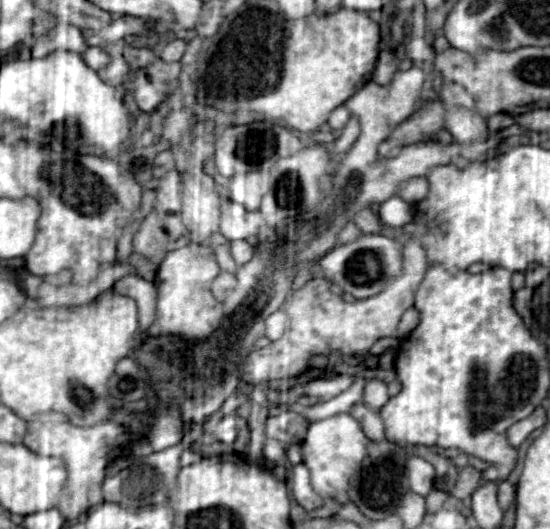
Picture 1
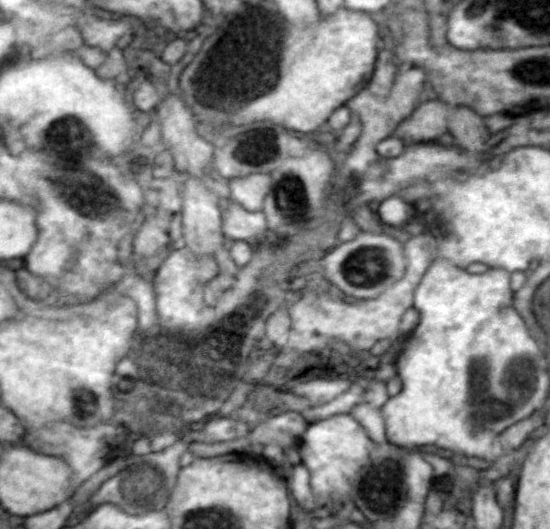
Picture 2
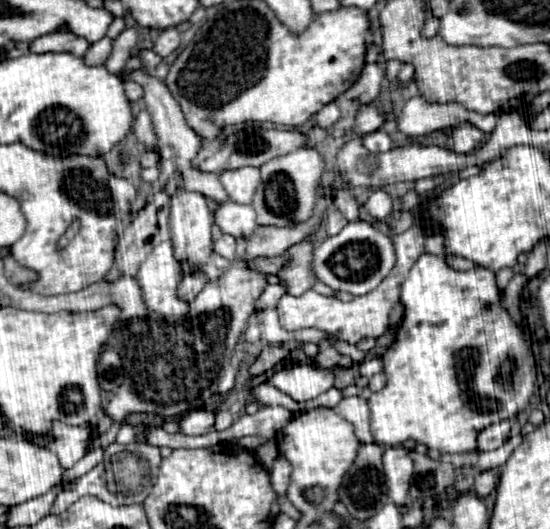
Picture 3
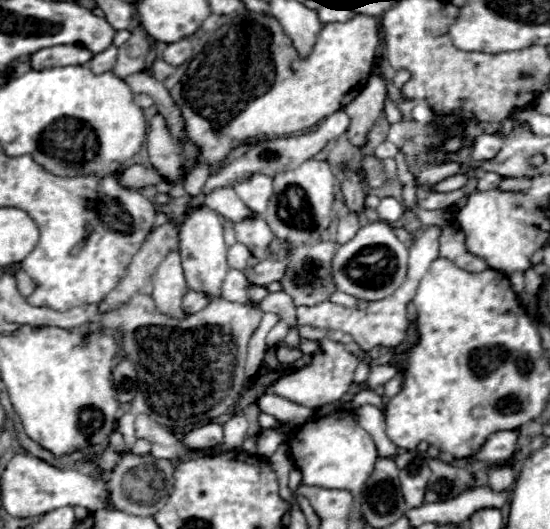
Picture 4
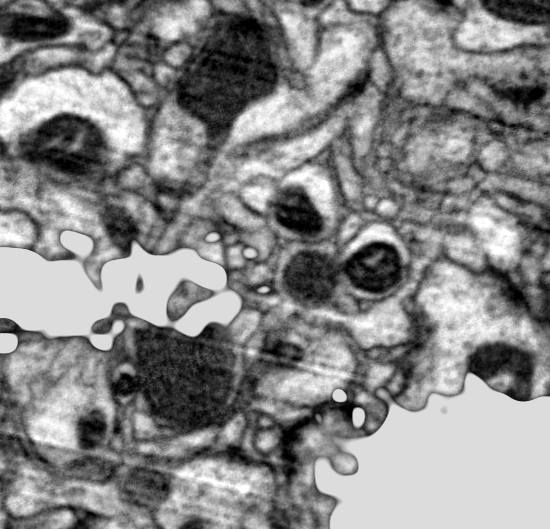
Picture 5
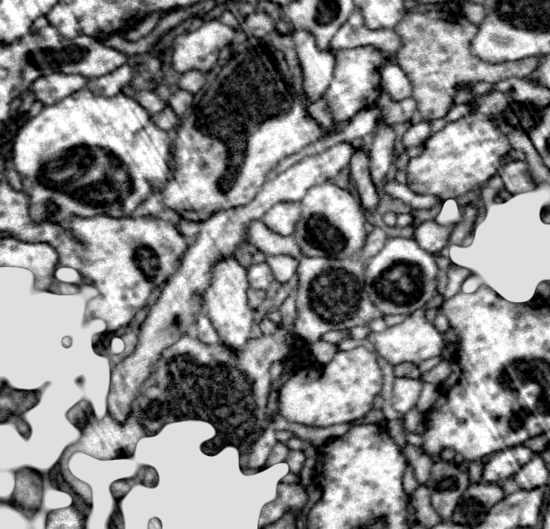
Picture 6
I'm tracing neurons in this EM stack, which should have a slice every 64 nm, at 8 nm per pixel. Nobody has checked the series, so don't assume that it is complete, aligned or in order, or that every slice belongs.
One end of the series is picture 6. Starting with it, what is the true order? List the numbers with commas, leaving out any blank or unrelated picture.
6, 5, 4, 3, 2, 1

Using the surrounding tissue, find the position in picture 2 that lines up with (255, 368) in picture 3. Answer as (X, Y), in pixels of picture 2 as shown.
(270, 375)

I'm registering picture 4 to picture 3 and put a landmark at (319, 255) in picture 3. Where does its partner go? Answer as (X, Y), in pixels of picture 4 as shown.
(332, 261)

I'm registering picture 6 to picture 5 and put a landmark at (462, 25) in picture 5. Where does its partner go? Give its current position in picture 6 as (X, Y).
(476, 37)

